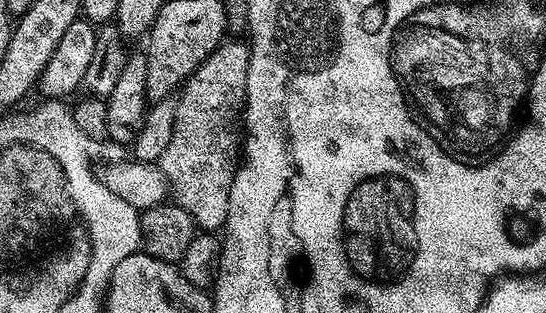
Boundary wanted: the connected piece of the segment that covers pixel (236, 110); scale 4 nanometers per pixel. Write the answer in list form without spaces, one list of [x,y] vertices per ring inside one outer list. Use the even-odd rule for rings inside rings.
[[[223,41],[215,49],[215,53],[211,53],[203,61],[203,65],[199,65],[195,69],[195,73],[189,80],[180,88],[179,96],[176,100],[177,116],[175,117],[175,129],[171,133],[171,141],[167,145],[167,149],[163,149],[163,157],[159,161],[161,171],[167,177],[169,189],[172,198],[183,209],[187,209],[187,213],[191,213],[194,223],[198,228],[204,229],[209,233],[217,233],[224,228],[225,218],[229,212],[229,198],[231,197],[231,185],[233,178],[239,166],[239,148],[243,143],[243,116],[245,113],[245,86],[247,85],[247,69],[249,68],[249,44],[245,41]]]

